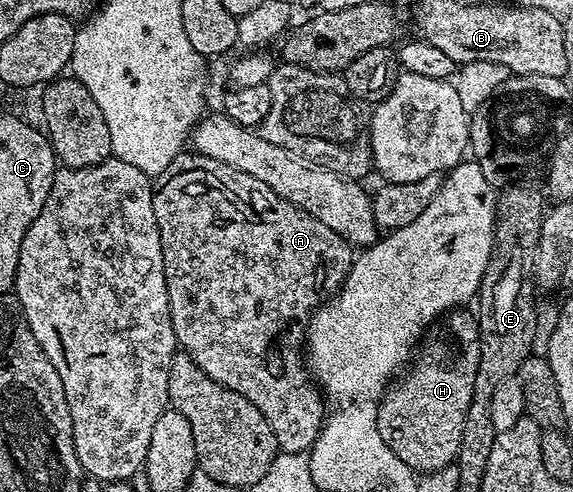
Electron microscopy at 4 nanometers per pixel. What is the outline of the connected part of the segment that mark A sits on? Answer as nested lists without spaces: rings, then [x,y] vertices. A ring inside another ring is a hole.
[[[215,161],[215,175],[211,175],[211,171],[195,171],[195,175],[191,175],[191,171],[187,171],[187,167],[183,167],[183,171],[179,171],[179,183],[175,183],[175,179],[167,179],[164,171],[157,176],[157,182],[163,186],[163,191],[152,190],[151,196],[153,203],[163,203],[163,207],[153,207],[153,217],[157,217],[157,229],[161,237],[161,253],[165,265],[165,277],[169,284],[167,292],[169,293],[169,309],[176,344],[205,374],[213,377],[213,381],[225,385],[225,389],[233,389],[233,393],[241,393],[241,397],[245,397],[245,401],[253,401],[253,405],[257,405],[257,409],[261,409],[261,417],[265,417],[265,421],[269,421],[269,429],[273,429],[275,445],[280,452],[289,455],[310,452],[325,422],[325,410],[323,411],[325,396],[309,374],[309,368],[305,362],[305,336],[309,330],[312,315],[324,303],[338,295],[339,288],[347,280],[348,268],[334,263],[334,259],[335,255],[339,259],[345,258],[348,248],[341,245],[339,236],[331,234],[329,225],[321,225],[321,221],[317,221],[317,217],[305,213],[285,197],[271,191],[269,185],[257,181],[257,177],[249,177],[249,173],[241,173],[241,169],[233,169],[221,161]],[[263,191],[271,191],[271,199],[259,199],[259,195],[263,195]]]

